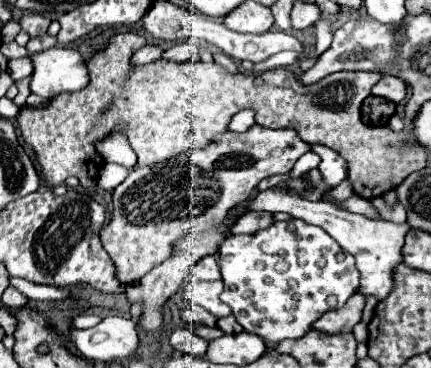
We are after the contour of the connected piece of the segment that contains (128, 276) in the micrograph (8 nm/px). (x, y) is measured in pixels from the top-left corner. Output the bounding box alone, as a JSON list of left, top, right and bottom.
[100,125,310,283]

